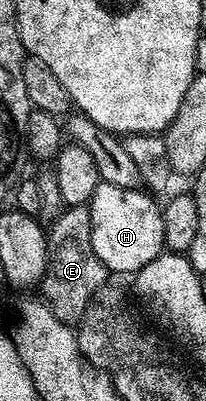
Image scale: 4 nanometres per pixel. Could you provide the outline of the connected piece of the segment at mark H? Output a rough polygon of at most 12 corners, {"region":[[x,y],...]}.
{"region":[[100,181],[89,202],[93,251],[112,274],[164,252],[160,202]]}

